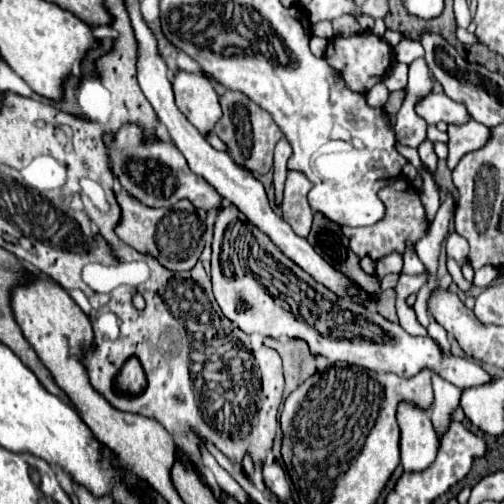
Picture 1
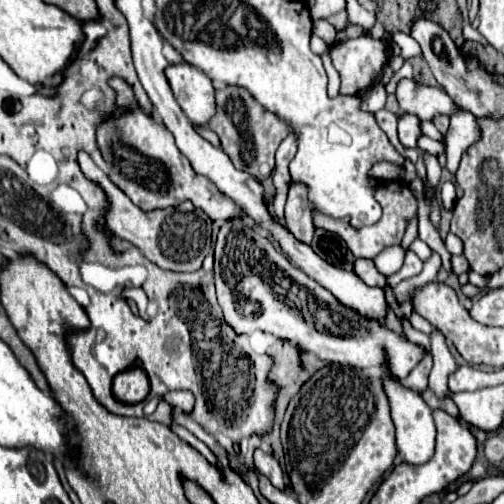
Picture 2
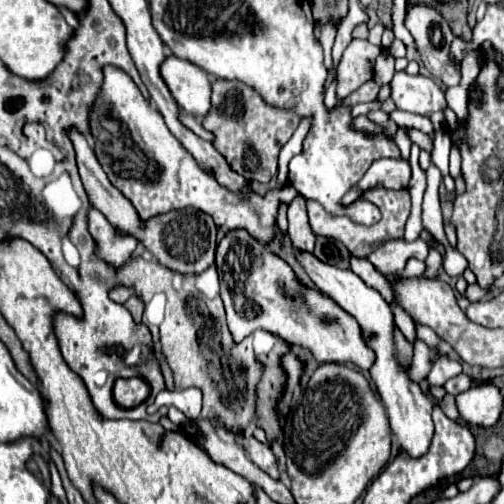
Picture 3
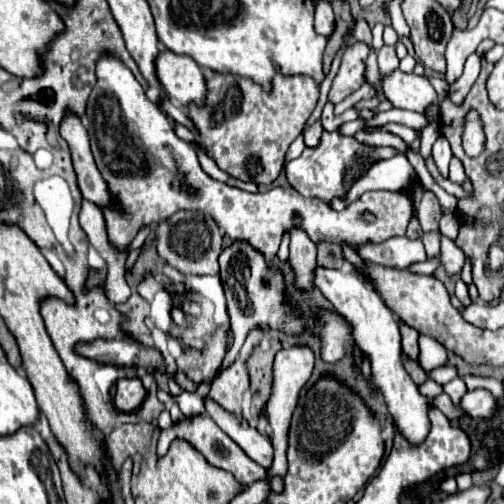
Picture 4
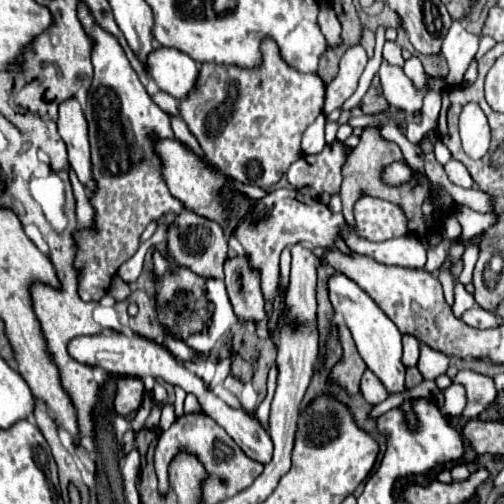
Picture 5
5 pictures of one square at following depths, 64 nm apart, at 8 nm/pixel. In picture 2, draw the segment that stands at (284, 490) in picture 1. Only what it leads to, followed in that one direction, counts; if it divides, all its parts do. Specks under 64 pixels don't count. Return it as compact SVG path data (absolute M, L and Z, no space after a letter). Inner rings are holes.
M256 450L254 452L254 464L256 464L256 470L260 474L264 474L278 490L284 490L286 488L286 482L284 482L284 472L278 464L278 460L270 454L264 454L262 450Z

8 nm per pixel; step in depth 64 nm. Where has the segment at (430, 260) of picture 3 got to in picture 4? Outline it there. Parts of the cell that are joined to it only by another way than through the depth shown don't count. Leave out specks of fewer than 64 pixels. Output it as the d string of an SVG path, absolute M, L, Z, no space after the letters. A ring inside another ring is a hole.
M428 232L422 236L422 242L426 246L426 254L428 258L440 256L440 234L438 232Z

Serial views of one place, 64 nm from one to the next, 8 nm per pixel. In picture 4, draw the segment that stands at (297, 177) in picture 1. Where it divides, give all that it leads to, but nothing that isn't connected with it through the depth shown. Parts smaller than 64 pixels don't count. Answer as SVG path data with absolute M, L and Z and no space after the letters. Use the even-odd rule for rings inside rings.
M300 226L290 230L290 262L296 272L296 286L310 288L314 284L316 244L312 244L308 234Z

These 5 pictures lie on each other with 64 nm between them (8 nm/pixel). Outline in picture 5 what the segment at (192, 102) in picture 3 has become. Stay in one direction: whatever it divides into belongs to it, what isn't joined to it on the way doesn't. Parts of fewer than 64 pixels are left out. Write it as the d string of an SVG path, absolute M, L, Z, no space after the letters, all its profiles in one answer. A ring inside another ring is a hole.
M158 48L148 56L148 72L166 94L184 100L198 80L196 62L174 48Z

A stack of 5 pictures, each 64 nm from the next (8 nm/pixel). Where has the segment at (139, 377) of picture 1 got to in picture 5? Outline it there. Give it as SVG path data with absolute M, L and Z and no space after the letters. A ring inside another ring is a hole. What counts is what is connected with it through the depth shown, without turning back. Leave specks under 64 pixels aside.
M122 376L118 378L118 390L114 398L114 408L120 416L128 416L138 410L144 398L144 384L140 378Z

